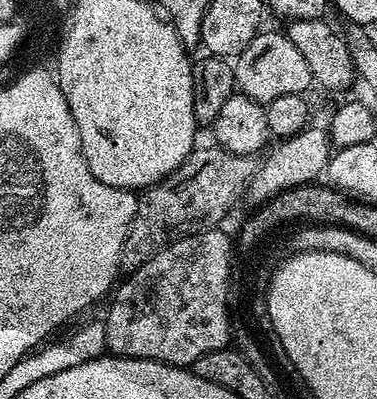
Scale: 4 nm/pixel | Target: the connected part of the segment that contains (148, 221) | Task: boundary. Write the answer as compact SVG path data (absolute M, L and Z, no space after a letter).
M216 145L194 149L182 167L137 195L135 221L131 221L131 229L123 241L120 270L135 272L175 240L196 235L202 229L216 228L220 224L217 222L232 209L233 202L244 196L258 166L254 156L236 155Z

